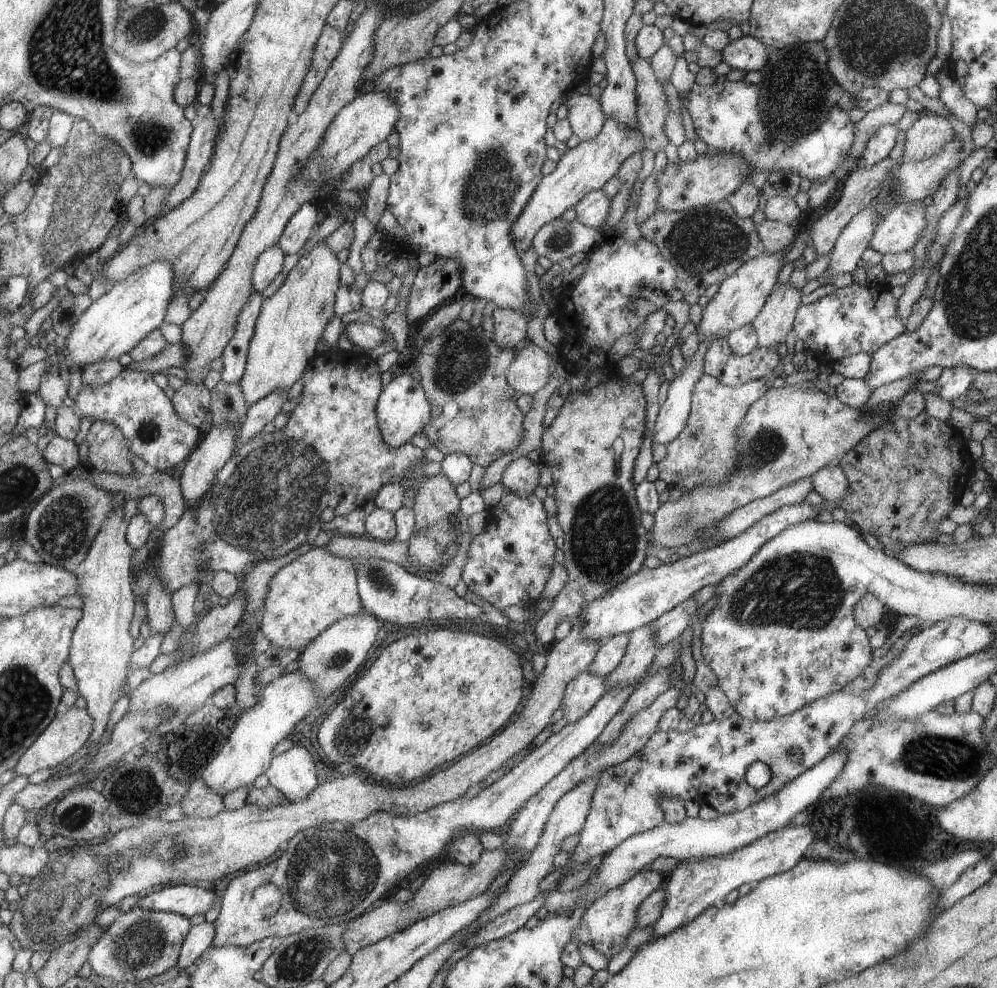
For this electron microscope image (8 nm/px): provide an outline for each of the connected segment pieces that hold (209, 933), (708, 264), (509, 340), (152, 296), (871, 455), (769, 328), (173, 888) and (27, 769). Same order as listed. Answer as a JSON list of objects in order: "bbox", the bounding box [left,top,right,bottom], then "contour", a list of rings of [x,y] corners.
[{"bbox":[177,921,215,969],"contour":[[[204,921],[195,925],[185,938],[181,947],[180,960],[177,962],[179,969],[184,969],[193,964],[211,945],[215,938],[215,927],[212,923]]]},{"bbox":[639,199,765,306],"contour":[[[726,199],[688,211],[657,210],[647,222],[639,225],[639,230],[677,271],[677,288],[684,293],[683,300],[690,306],[698,302],[708,286],[714,282],[720,285],[746,262],[763,254],[765,248],[754,232],[752,220],[738,216]]]},{"bbox":[491,308,530,349],"contour":[[[497,308],[492,314],[494,331],[491,335],[498,347],[516,349],[516,346],[526,338],[526,326],[530,320],[530,313]]]},{"bbox":[63,259,175,370],"contour":[[[159,259],[150,265],[145,265],[132,272],[125,280],[108,286],[106,293],[82,314],[74,326],[70,337],[65,340],[66,348],[63,350],[66,365],[70,370],[80,368],[101,361],[102,358],[118,359],[122,354],[130,353],[145,337],[149,337],[165,321],[168,314],[169,303],[175,296],[175,270],[166,259]]]},{"bbox":[837,411,975,557],"contour":[[[923,411],[920,416],[912,419],[888,419],[885,423],[882,423],[868,437],[864,438],[861,442],[858,442],[858,445],[854,446],[854,449],[851,449],[837,462],[849,483],[847,497],[845,497],[840,504],[840,507],[846,511],[846,522],[856,526],[862,534],[872,532],[872,534],[878,539],[880,547],[882,547],[885,554],[892,557],[896,556],[902,548],[909,545],[936,543],[939,534],[936,525],[942,519],[949,517],[952,508],[960,504],[962,494],[969,489],[968,482],[970,482],[970,478],[973,475],[975,462],[969,454],[967,444],[964,444],[965,441],[966,440],[963,438],[960,431],[949,426],[946,422],[941,422],[936,418],[930,417],[925,411]]]},{"bbox":[751,282,800,350],"contour":[[[789,282],[775,286],[773,294],[764,309],[751,323],[757,335],[758,347],[767,350],[778,349],[786,340],[794,325],[796,310],[800,308],[800,296]]]},{"bbox":[136,885,221,919],"contour":[[[169,885],[139,896],[136,905],[144,910],[163,910],[192,919],[195,915],[204,916],[216,904],[216,898],[221,898],[221,895],[210,886]]]},{"bbox":[15,706,93,777],"contour":[[[76,706],[63,708],[58,717],[54,718],[49,727],[42,732],[42,738],[38,738],[38,742],[34,742],[34,746],[29,747],[26,758],[22,758],[22,762],[18,762],[15,772],[18,775],[29,777],[39,770],[58,767],[74,753],[79,754],[84,750],[92,733],[93,716],[86,709],[78,709]]]}]

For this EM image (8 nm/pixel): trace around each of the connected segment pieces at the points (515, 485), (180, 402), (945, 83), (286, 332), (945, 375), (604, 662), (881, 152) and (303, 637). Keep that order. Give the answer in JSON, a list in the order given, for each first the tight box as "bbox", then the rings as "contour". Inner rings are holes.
[{"bbox":[501,457,539,496],"contour":[[[527,457],[516,458],[504,470],[501,482],[516,495],[531,496],[539,486],[539,466]]]},{"bbox":[172,381,212,428],"contour":[[[186,381],[174,394],[172,402],[177,414],[198,428],[212,410],[212,395],[203,383]]]},{"bbox":[936,70,980,128],"contour":[[[940,70],[936,76],[941,87],[939,100],[954,118],[973,128],[979,122],[977,113],[980,108],[974,102],[965,98],[962,88],[952,74],[946,74],[946,72]]]},{"bbox":[239,240,340,406],"contour":[[[325,240],[318,241],[308,254],[300,256],[280,289],[271,298],[264,298],[249,343],[245,374],[239,383],[249,406],[275,391],[288,392],[309,368],[308,362],[316,354],[326,324],[337,316],[334,314],[334,292],[340,287],[338,270],[340,262],[334,250]]]},{"bbox":[935,367,979,401],"contour":[[[967,367],[946,368],[935,381],[935,394],[946,401],[963,398],[965,393],[973,387],[979,372]]]},{"bbox":[586,634,629,677],"contour":[[[618,634],[609,639],[598,650],[597,657],[586,671],[598,677],[608,677],[624,659],[627,654],[628,644],[629,634]]]},{"bbox":[858,124,899,168],"contour":[[[886,124],[882,126],[875,133],[875,136],[872,136],[868,140],[858,165],[869,168],[889,157],[889,153],[894,149],[894,146],[897,145],[899,132],[896,125]]]},{"bbox":[259,547,363,653],"contour":[[[326,547],[313,548],[298,556],[270,580],[259,635],[278,648],[301,653],[314,638],[338,620],[360,613],[363,604],[360,604],[360,592],[356,590],[356,572],[355,564],[330,554]]]}]

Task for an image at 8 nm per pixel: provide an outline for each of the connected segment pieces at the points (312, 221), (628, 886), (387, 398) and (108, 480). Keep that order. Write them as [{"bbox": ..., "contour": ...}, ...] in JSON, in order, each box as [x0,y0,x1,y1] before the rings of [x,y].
[{"bbox":[279,202,318,255],"contour":[[[314,202],[302,204],[300,209],[288,220],[282,236],[280,236],[279,247],[286,255],[298,254],[309,242],[318,220],[318,212]]]},{"bbox":[577,870,662,959],"contour":[[[641,870],[630,881],[619,888],[610,890],[593,901],[593,904],[585,909],[581,919],[581,926],[577,931],[577,939],[580,944],[596,949],[606,959],[612,959],[619,954],[625,946],[627,937],[633,932],[637,923],[637,910],[641,903],[650,894],[660,888],[662,876],[657,871]]]},{"bbox":[376,374,432,447],"contour":[[[400,374],[389,379],[386,389],[382,390],[376,404],[376,415],[381,436],[390,447],[402,447],[432,420],[432,404],[422,388],[410,374]]]},{"bbox":[85,469,187,575],"contour":[[[93,469],[92,473],[85,475],[85,477],[88,477],[96,486],[102,487],[106,491],[124,494],[128,500],[136,498],[142,499],[143,497],[151,495],[158,496],[158,498],[160,498],[165,511],[164,519],[150,535],[149,541],[145,543],[145,546],[134,550],[134,558],[132,558],[132,572],[134,572],[134,575],[141,571],[144,572],[146,570],[147,561],[151,560],[149,553],[151,552],[154,544],[156,544],[156,540],[158,540],[158,538],[160,538],[167,529],[175,526],[175,523],[178,522],[187,508],[186,500],[184,500],[181,492],[180,478],[174,478],[174,476],[170,476],[170,473],[166,471],[149,470],[143,474],[133,473],[129,476],[123,476],[105,471],[99,472],[95,469]]]}]

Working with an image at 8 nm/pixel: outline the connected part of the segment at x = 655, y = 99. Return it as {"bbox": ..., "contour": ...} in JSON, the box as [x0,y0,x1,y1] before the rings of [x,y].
{"bbox":[631,57,669,153],"contour":[[[637,57],[631,62],[631,68],[635,77],[636,88],[636,109],[637,126],[641,130],[644,138],[644,148],[648,148],[654,153],[664,151],[669,144],[669,139],[664,131],[664,124],[669,114],[669,106],[662,84],[658,83],[654,70],[648,60]]]}

